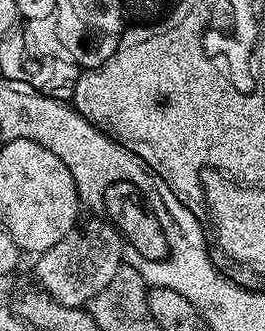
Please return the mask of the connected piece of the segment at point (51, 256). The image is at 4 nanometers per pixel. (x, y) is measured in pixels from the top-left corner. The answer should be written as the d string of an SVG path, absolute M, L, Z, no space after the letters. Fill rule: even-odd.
M106 218L91 219L80 222L53 249L42 252L35 263L35 275L39 278L38 286L46 291L52 299L56 299L66 307L86 308L105 285L109 285L113 273L124 266L123 251L125 240L119 230Z

